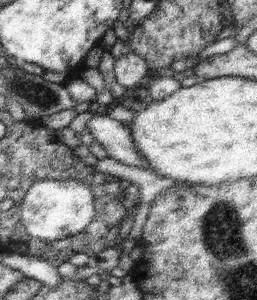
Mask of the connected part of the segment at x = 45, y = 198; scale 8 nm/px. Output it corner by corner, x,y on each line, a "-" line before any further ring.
41,180
28,187
22,198
20,223
31,237
55,241
83,231
94,215
94,197
89,185
77,180

